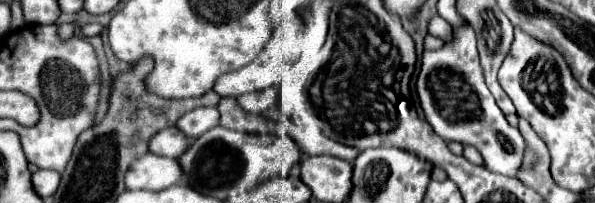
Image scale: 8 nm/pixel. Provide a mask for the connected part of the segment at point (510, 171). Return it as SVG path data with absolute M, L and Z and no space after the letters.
M470 25L454 29L454 41L444 45L442 49L424 51L416 89L426 121L444 141L472 145L482 153L484 165L490 171L506 177L516 177L520 163L524 161L526 141L520 131L504 119L504 113L500 111L484 83L478 63L476 35Z

